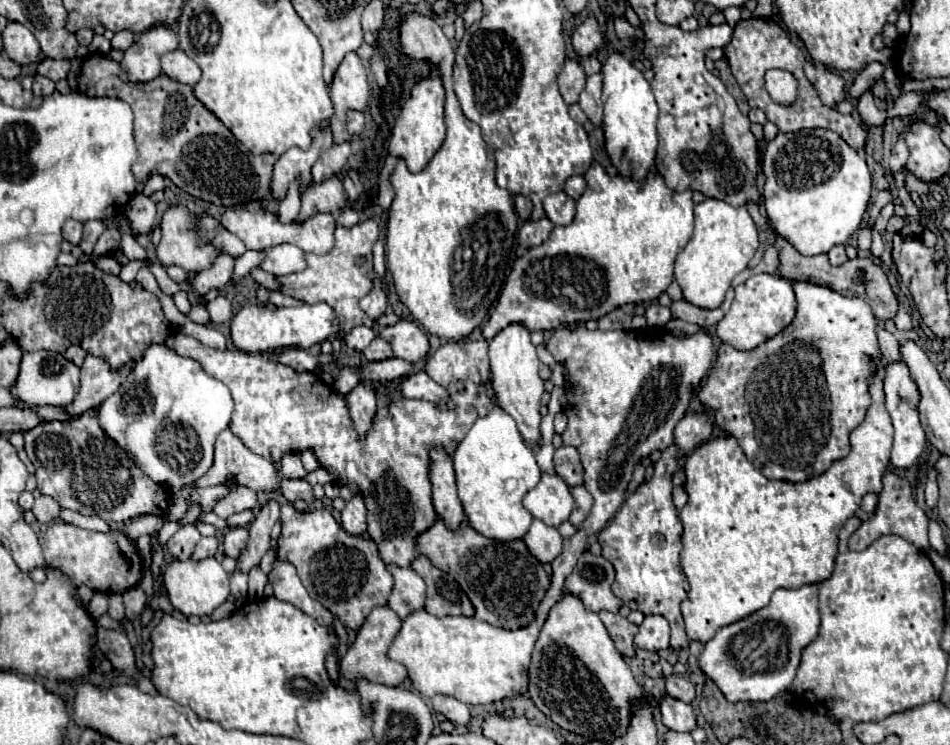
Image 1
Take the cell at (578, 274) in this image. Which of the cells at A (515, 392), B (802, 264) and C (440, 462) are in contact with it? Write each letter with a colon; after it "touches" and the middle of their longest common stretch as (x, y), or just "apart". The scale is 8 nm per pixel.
A: touches (508, 325)
B: apart
C: apart

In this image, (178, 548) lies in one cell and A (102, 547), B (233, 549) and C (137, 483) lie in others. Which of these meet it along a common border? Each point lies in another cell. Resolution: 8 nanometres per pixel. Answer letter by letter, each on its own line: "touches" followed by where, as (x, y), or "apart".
A: apart
B: apart
C: apart

